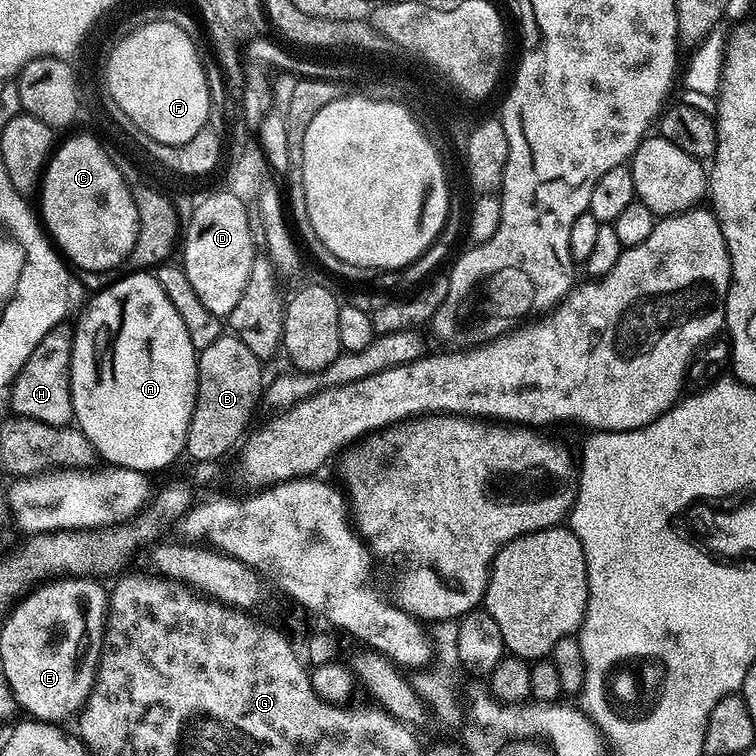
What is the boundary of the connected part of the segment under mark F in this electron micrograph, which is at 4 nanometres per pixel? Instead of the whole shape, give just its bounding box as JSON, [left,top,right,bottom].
[104,21,214,146]

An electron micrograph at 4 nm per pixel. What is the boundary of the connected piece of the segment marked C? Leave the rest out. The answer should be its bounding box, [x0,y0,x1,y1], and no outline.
[38,136,140,272]

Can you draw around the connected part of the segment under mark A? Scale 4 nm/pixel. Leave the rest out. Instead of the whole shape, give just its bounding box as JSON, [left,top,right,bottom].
[72,271,198,474]

